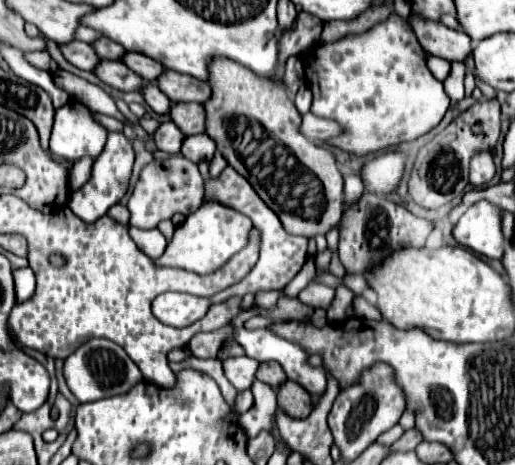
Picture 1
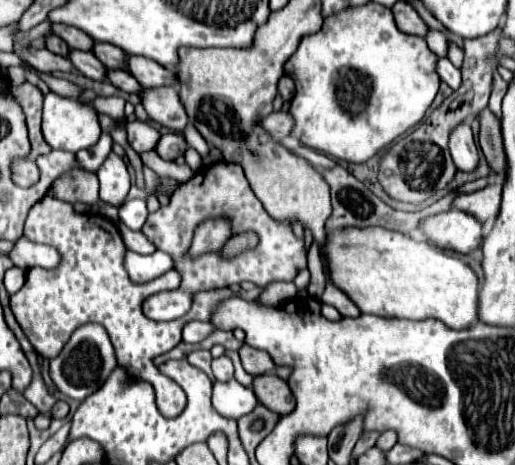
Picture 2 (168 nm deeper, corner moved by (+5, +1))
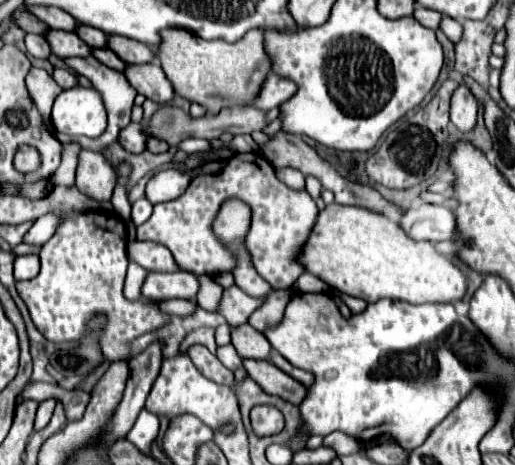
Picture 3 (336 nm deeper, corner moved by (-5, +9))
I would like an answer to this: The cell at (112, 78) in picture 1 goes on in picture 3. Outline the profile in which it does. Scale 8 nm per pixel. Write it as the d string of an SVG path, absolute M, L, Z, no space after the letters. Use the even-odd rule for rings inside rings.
M52 29L46 37L48 37L48 43L52 45L52 53L60 59L92 55L92 49L76 33L60 33L60 31Z

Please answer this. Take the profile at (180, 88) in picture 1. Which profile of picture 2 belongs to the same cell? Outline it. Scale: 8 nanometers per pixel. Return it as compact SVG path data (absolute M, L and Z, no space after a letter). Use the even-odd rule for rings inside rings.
M126 55L126 71L136 77L136 81L144 87L162 87L162 85L178 85L176 73L164 69L152 59L140 55Z

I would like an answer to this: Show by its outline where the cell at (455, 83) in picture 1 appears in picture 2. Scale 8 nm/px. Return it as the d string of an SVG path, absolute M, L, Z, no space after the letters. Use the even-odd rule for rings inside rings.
M428 27L428 33L426 33L426 43L428 47L438 55L438 57L446 57L446 33L444 31L438 31L438 29L430 29Z

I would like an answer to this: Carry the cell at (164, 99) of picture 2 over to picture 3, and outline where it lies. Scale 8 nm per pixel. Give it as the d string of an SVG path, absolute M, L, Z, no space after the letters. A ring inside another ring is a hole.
M128 65L124 75L138 93L158 105L168 105L176 97L174 87L160 69L160 65Z

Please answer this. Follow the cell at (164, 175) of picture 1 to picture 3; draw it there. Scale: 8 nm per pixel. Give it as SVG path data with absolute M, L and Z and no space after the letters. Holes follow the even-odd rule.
M138 199L132 205L132 221L136 225L142 225L146 219L150 219L150 215L152 215L152 203L148 199Z

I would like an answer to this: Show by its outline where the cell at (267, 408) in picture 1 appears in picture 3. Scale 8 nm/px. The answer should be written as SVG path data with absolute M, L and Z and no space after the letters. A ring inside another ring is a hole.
M232 285L232 287L224 289L224 297L218 307L218 313L222 313L226 317L230 327L238 327L238 325L244 325L248 321L248 317L260 305L266 303L266 299L268 297L264 297L264 299L250 297L248 293L242 293L242 289L238 289L238 285Z

